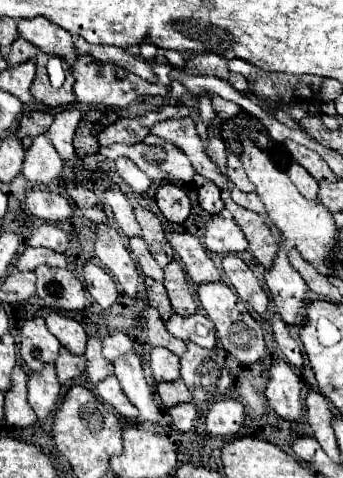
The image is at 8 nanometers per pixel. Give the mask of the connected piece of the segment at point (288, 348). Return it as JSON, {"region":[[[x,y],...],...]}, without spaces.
{"region":[[[278,313],[272,315],[272,331],[274,331],[274,339],[282,351],[282,355],[286,357],[286,361],[292,365],[292,367],[298,367],[302,369],[304,365],[304,355],[302,355],[302,347],[298,341],[292,339],[290,331],[288,331],[288,325],[282,323],[282,317]]]}

